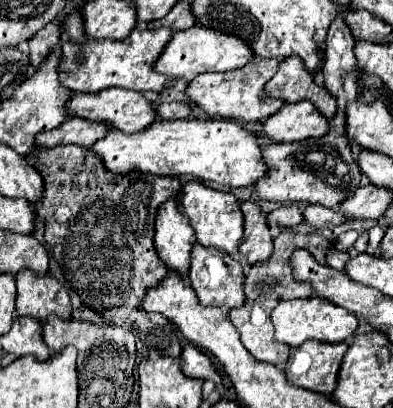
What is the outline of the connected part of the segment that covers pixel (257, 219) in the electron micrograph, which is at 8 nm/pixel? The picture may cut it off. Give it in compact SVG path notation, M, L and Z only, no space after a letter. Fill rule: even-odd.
M243 201L241 211L245 217L245 229L243 229L239 253L247 259L249 265L263 263L271 257L271 251L273 251L273 239L269 235L265 215L251 201Z

